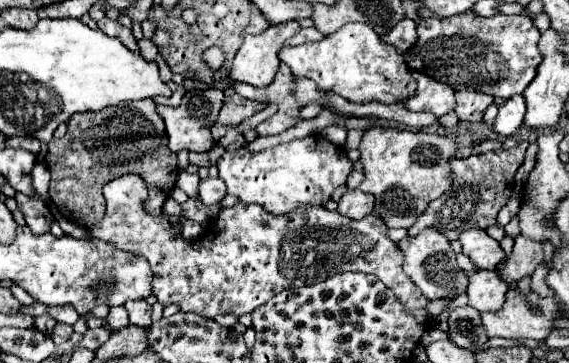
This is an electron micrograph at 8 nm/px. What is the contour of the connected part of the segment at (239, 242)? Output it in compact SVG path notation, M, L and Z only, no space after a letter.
M123 175L119 179L113 179L105 185L105 197L107 197L107 213L105 219L95 223L89 233L97 239L103 239L111 245L115 245L121 251L129 251L133 255L141 255L149 261L153 269L153 295L161 305L179 305L181 311L191 311L197 315L203 315L207 319L213 319L219 313L229 313L235 317L241 317L245 313L255 311L261 303L267 303L273 295L287 287L303 287L313 285L319 281L325 281L337 273L345 271L361 271L371 273L383 281L385 287L389 287L397 299L415 315L417 323L429 325L431 315L427 311L429 299L421 295L421 291L411 283L411 279L403 273L403 253L399 253L397 243L393 243L387 237L387 225L379 215L367 215L359 221L353 221L349 217L339 215L337 211L329 211L323 205L307 205L297 207L295 211L287 215L271 215L263 211L259 205L245 205L235 203L233 207L225 207L219 211L215 221L205 229L201 239L197 241L185 241L181 235L171 231L171 225L167 223L165 215L147 215L145 201L147 201L147 185L139 175Z

